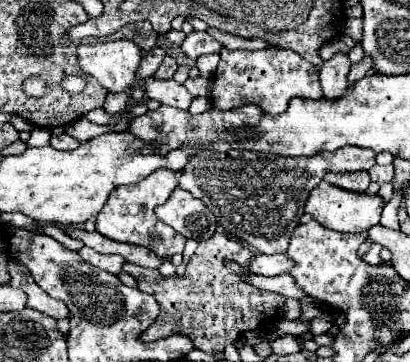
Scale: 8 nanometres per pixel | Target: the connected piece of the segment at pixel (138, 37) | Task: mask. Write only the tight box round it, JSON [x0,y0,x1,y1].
[111,22,157,50]

